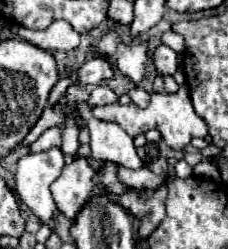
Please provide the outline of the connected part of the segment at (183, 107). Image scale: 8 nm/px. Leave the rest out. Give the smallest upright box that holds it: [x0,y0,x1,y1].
[92,86,208,150]

